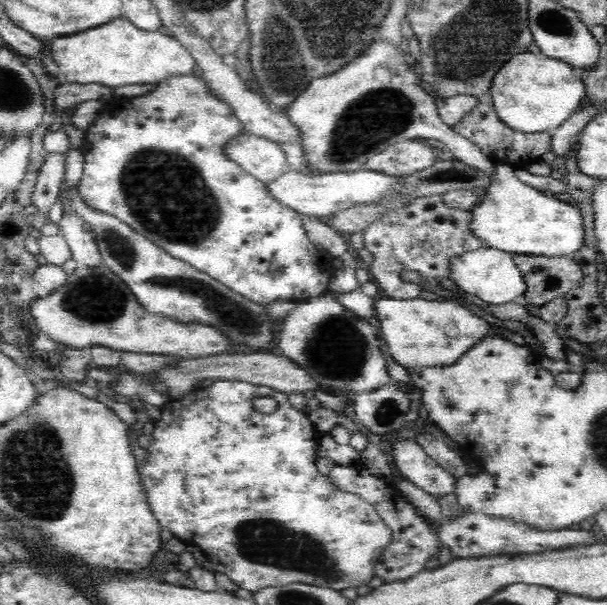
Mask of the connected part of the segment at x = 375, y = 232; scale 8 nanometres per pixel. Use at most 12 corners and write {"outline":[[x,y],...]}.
{"outline":[[440,196],[376,221],[363,233],[370,278],[411,300],[448,278],[450,257],[484,247],[467,211]]}

